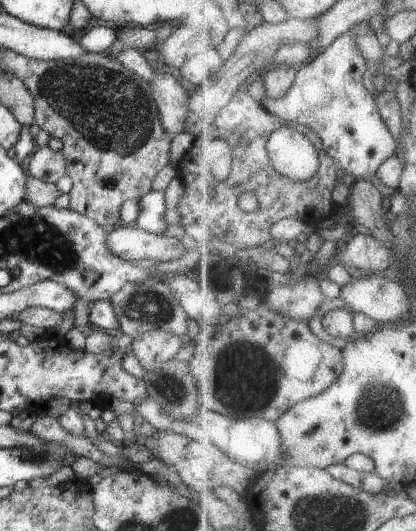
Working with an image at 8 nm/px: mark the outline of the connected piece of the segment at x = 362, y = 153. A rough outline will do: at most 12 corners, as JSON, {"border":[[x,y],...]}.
{"border":[[346,33],[261,102],[323,138],[342,171],[378,176],[400,145]]}

